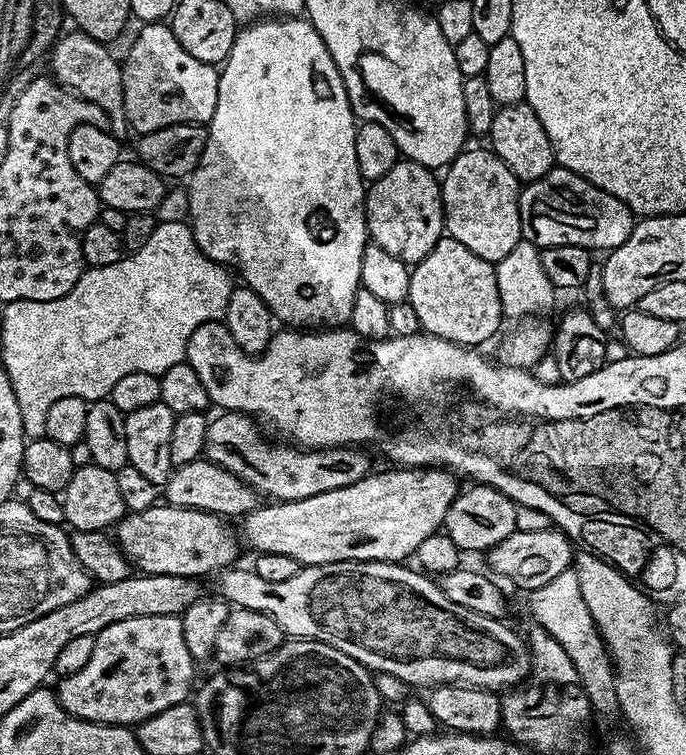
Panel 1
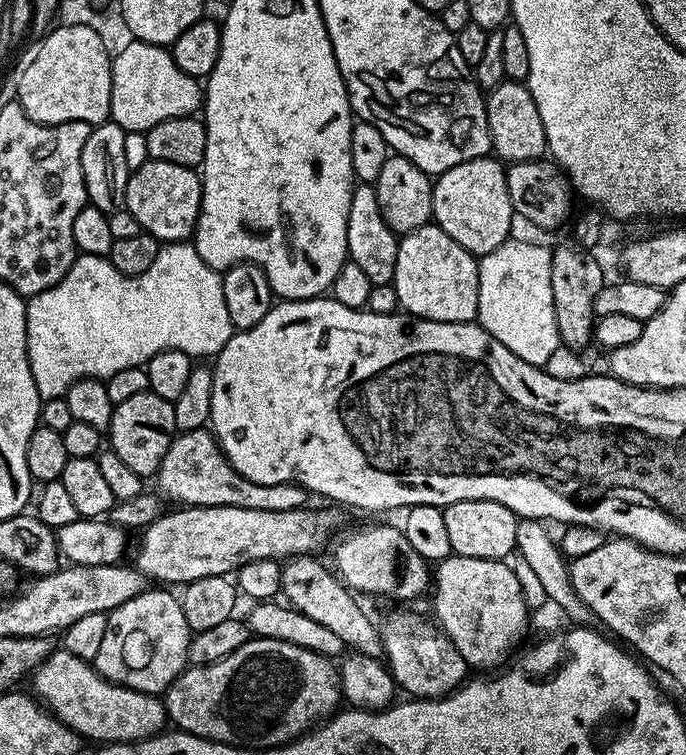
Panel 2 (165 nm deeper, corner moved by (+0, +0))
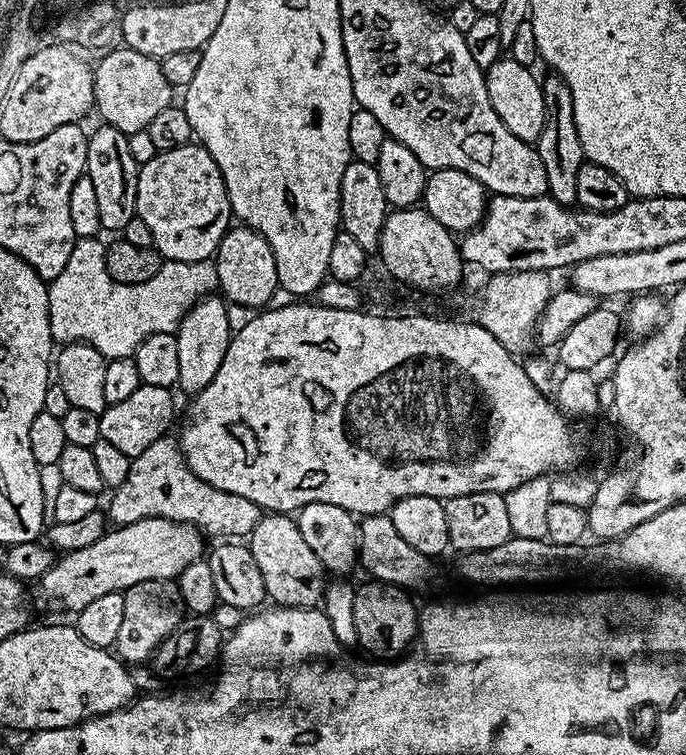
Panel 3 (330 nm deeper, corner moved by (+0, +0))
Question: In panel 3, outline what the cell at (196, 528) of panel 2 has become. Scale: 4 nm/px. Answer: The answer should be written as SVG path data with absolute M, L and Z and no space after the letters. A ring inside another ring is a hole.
M146 518L142 522L121 524L105 531L104 536L98 538L98 542L85 546L83 550L63 553L52 568L40 577L40 594L46 603L53 604L56 608L65 608L69 614L75 614L89 602L95 602L97 598L103 598L106 594L125 593L130 586L138 586L138 582L175 581L182 574L182 570L190 566L190 562L205 555L204 540L206 541L205 533L194 525L166 518Z

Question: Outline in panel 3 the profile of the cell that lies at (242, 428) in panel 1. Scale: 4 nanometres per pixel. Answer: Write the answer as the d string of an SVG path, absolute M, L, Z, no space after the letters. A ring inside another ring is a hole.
M172 434L158 438L158 442L146 446L142 454L132 457L126 482L122 482L111 496L106 516L116 526L142 522L146 518L166 518L192 524L209 537L247 538L252 535L254 526L258 526L262 515L262 509L250 502L250 498L242 498L242 494L230 494L210 486L210 482L202 482L202 478L190 470L184 451L180 449L180 441Z

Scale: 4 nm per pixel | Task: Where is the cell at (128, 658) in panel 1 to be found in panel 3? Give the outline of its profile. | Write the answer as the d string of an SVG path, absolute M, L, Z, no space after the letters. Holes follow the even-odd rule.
M171 580L138 582L138 586L128 588L124 597L126 611L114 645L114 652L125 664L140 666L151 661L156 647L176 629L178 622L184 619L186 609L180 597L179 583Z

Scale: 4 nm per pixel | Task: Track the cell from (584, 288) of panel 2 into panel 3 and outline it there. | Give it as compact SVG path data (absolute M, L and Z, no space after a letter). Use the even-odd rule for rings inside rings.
M545 75L542 80L542 102L546 102L546 122L534 147L542 158L542 166L546 166L547 195L554 197L559 204L572 206L576 204L578 194L578 170L586 161L582 142L578 142L578 126L574 122L574 102L570 86L566 86L560 76Z

